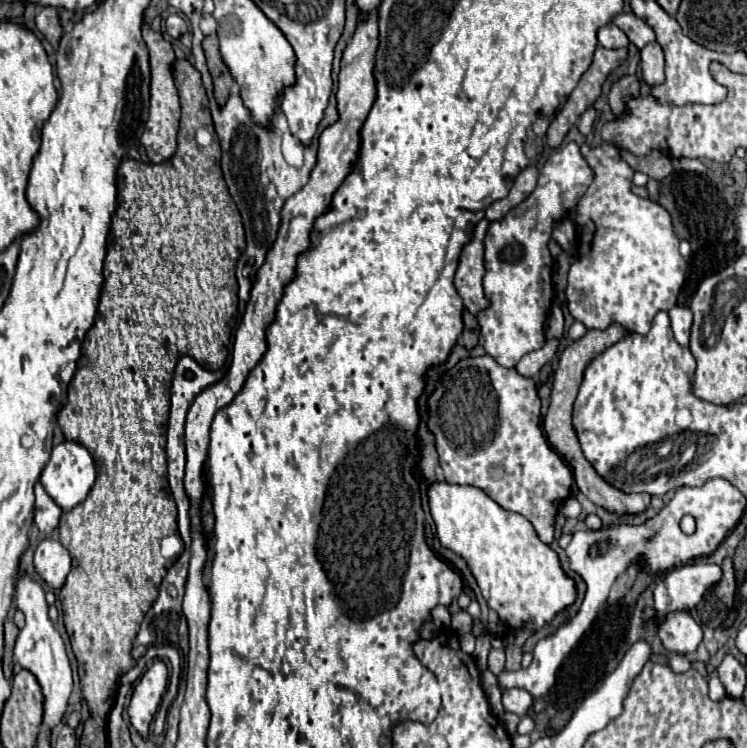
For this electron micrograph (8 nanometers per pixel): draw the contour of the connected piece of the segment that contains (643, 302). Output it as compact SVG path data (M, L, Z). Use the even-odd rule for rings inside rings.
M603 143L599 147L581 145L581 153L595 173L583 203L573 209L573 221L579 227L579 251L569 269L567 305L575 321L581 321L587 329L605 331L611 323L623 325L627 331L647 335L651 321L659 311L669 311L677 303L679 289L685 281L687 261L679 253L679 239L673 231L669 213L649 199L641 199L631 191L633 169L623 161L621 151L615 145Z

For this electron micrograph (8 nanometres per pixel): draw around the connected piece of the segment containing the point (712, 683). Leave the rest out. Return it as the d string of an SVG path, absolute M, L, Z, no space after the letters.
M711 673L709 675L709 697L713 699L713 701L719 701L719 699L723 699L727 693L725 693L725 687L721 685L721 681L717 679L717 675L715 673Z

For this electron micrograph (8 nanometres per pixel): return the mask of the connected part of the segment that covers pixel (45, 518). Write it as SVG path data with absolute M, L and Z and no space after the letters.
M41 483L35 485L35 525L41 533L51 533L61 517L61 507L47 495Z

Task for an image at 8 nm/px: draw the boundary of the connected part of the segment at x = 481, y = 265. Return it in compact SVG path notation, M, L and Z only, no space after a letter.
M483 219L477 223L473 239L463 247L459 267L455 273L455 287L457 293L463 299L463 305L471 315L477 315L479 311L489 307L489 299L483 291L483 277L485 277L485 261L483 261L483 239L487 231L489 221Z

